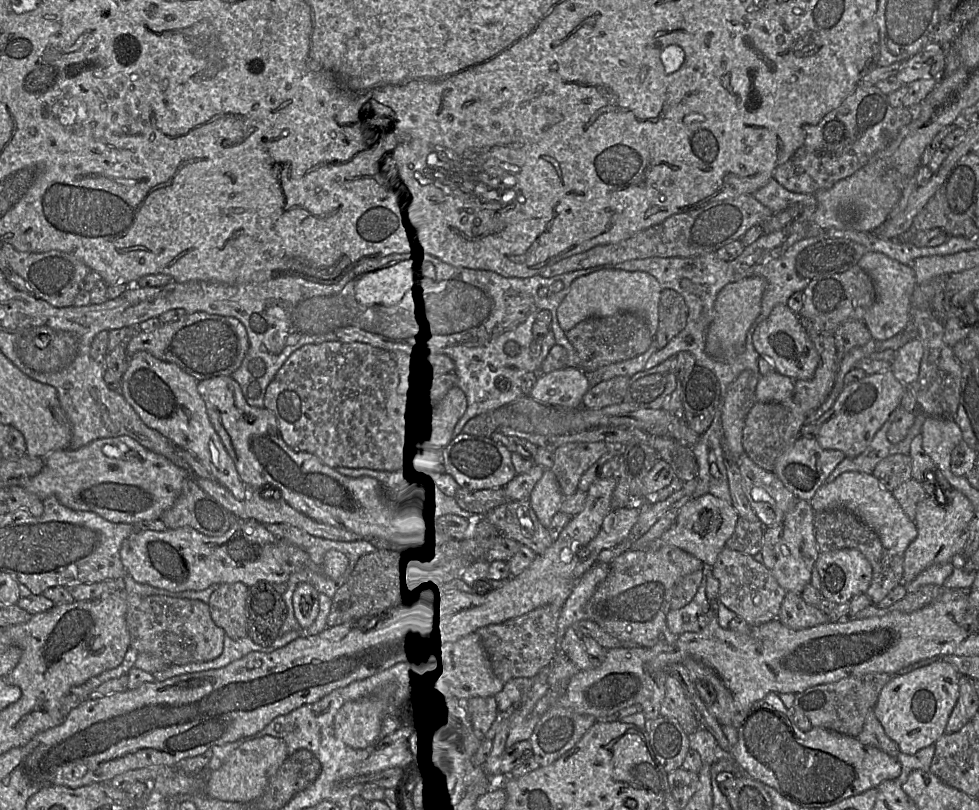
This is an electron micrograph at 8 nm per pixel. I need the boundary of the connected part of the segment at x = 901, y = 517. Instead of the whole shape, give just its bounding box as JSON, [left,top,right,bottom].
[810,472,917,556]

